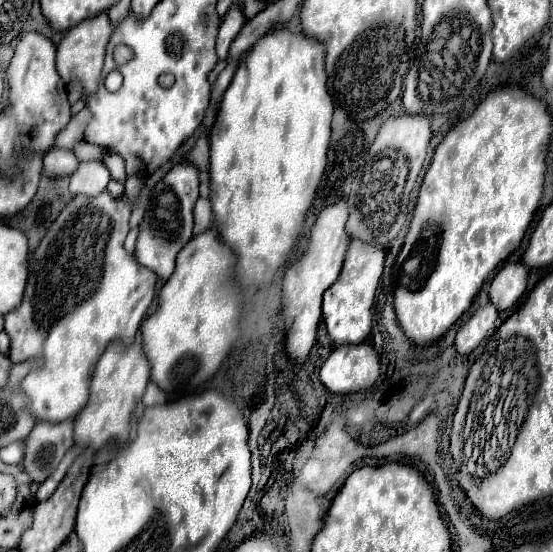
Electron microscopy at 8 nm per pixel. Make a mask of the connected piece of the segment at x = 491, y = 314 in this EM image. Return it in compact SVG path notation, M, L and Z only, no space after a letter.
M493 303L479 307L457 331L455 337L457 353L461 355L471 353L487 337L487 333L495 329L495 321L497 321L497 309L493 307Z

